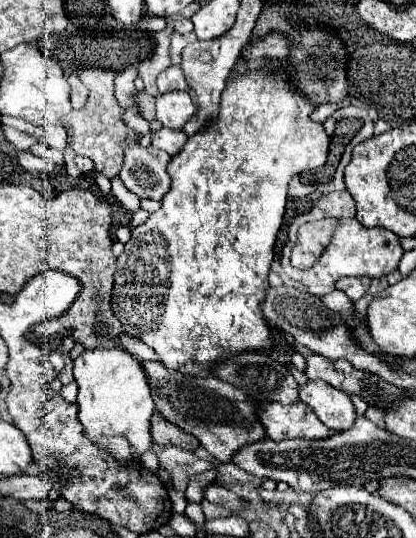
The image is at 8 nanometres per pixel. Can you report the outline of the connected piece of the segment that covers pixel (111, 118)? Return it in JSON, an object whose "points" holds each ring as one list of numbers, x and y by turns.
{"points":[[85,67,79,69,77,75,89,87,89,101,83,109,71,111,67,117,63,117,61,125,67,129,73,151,77,155,89,157,95,163,95,171,113,179,121,171,125,145,129,145,131,141,139,141,141,135,123,121,125,109,119,107,119,101,115,99,115,71,101,67]]}

